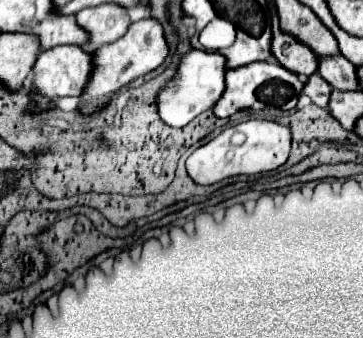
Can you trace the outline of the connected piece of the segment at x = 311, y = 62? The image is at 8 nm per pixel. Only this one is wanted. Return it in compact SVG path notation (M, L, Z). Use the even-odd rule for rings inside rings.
M273 18L273 44L271 44L273 56L291 72L299 74L299 76L313 76L317 72L317 62L319 56L313 54L313 50L309 50L309 46L305 46L303 42L297 42L297 38L293 38L291 34L285 34L281 30L281 24L277 22L277 18Z

